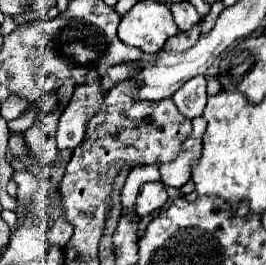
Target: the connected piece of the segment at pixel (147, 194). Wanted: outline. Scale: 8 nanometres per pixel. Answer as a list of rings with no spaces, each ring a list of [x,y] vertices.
[[[161,181],[143,183],[139,189],[139,195],[137,195],[135,211],[139,217],[145,217],[145,215],[161,209],[165,203],[167,203],[167,191]]]

